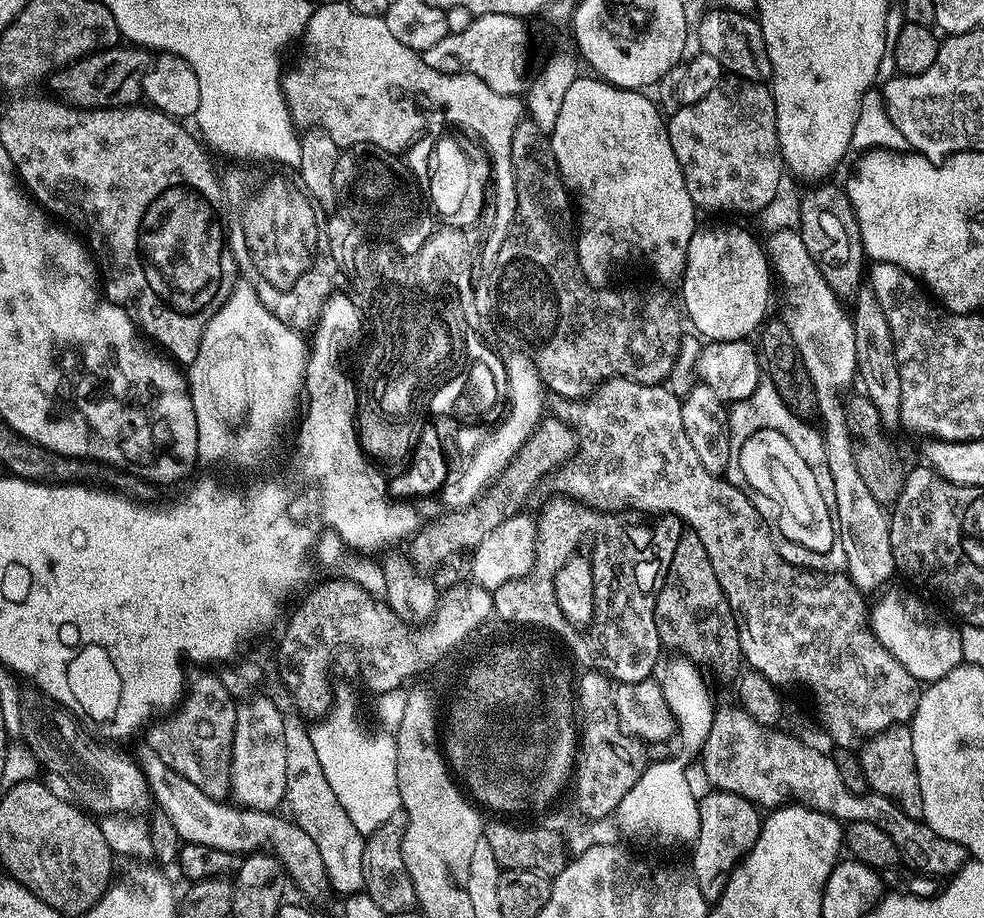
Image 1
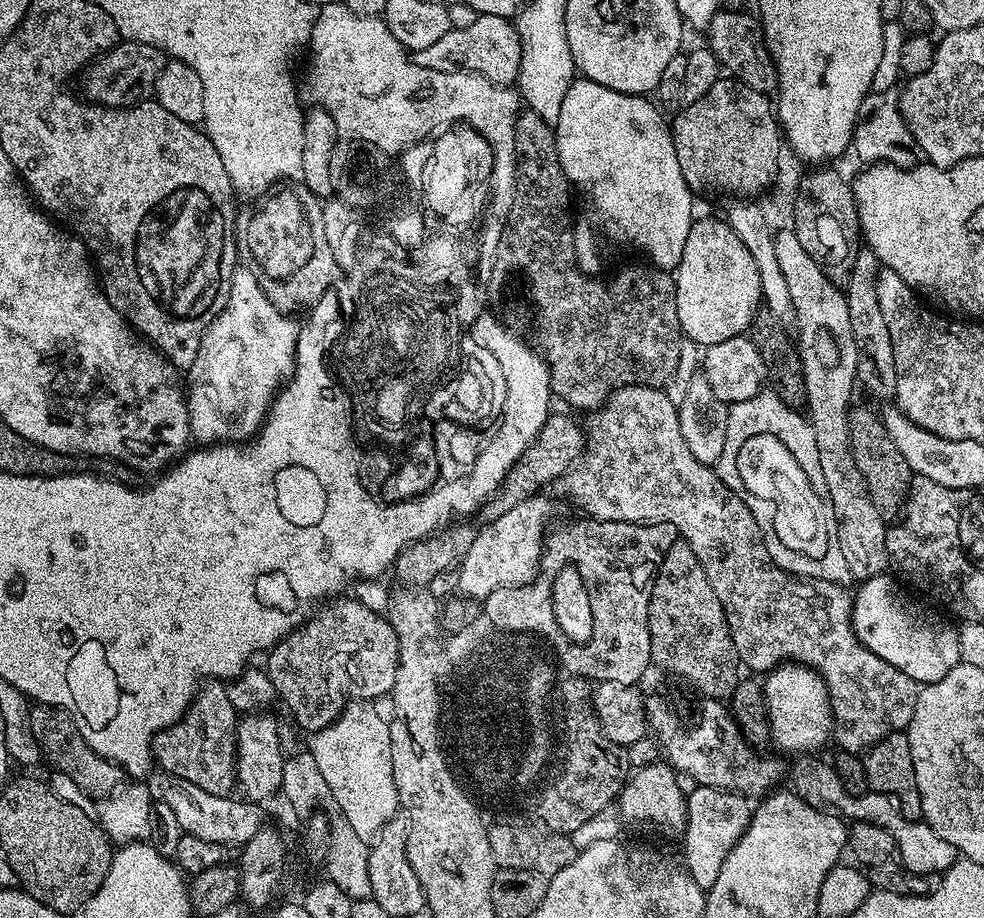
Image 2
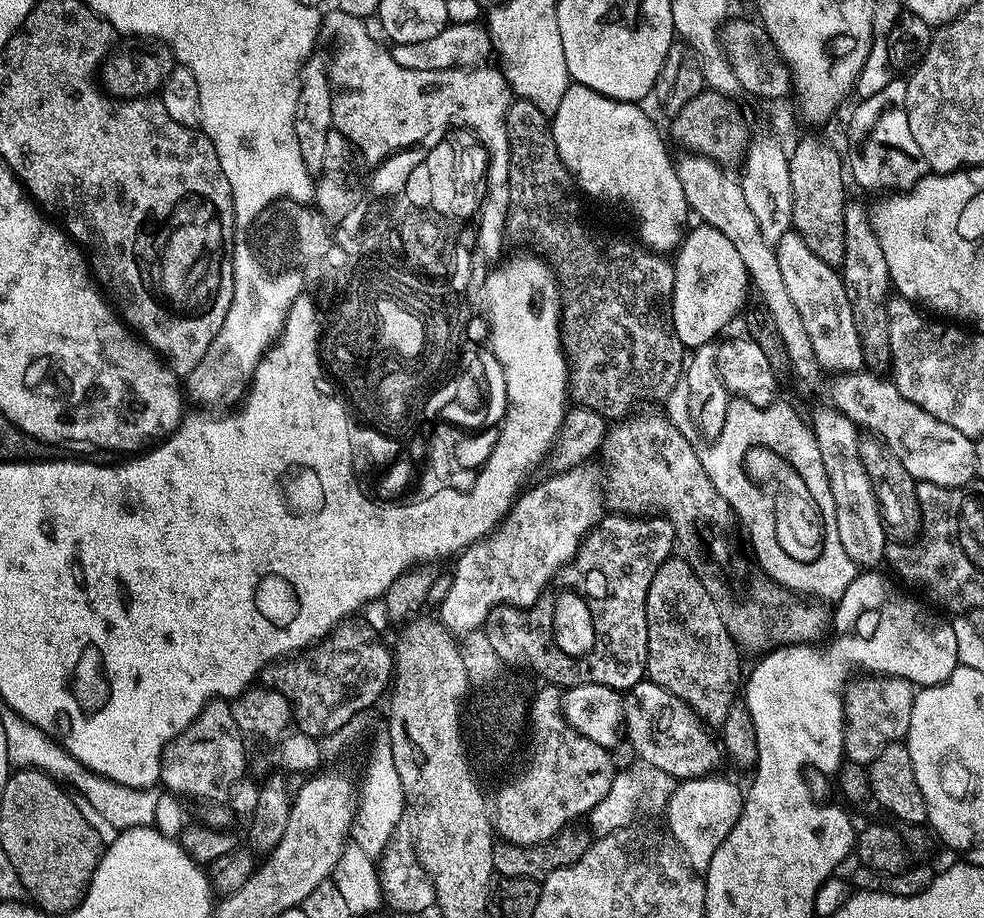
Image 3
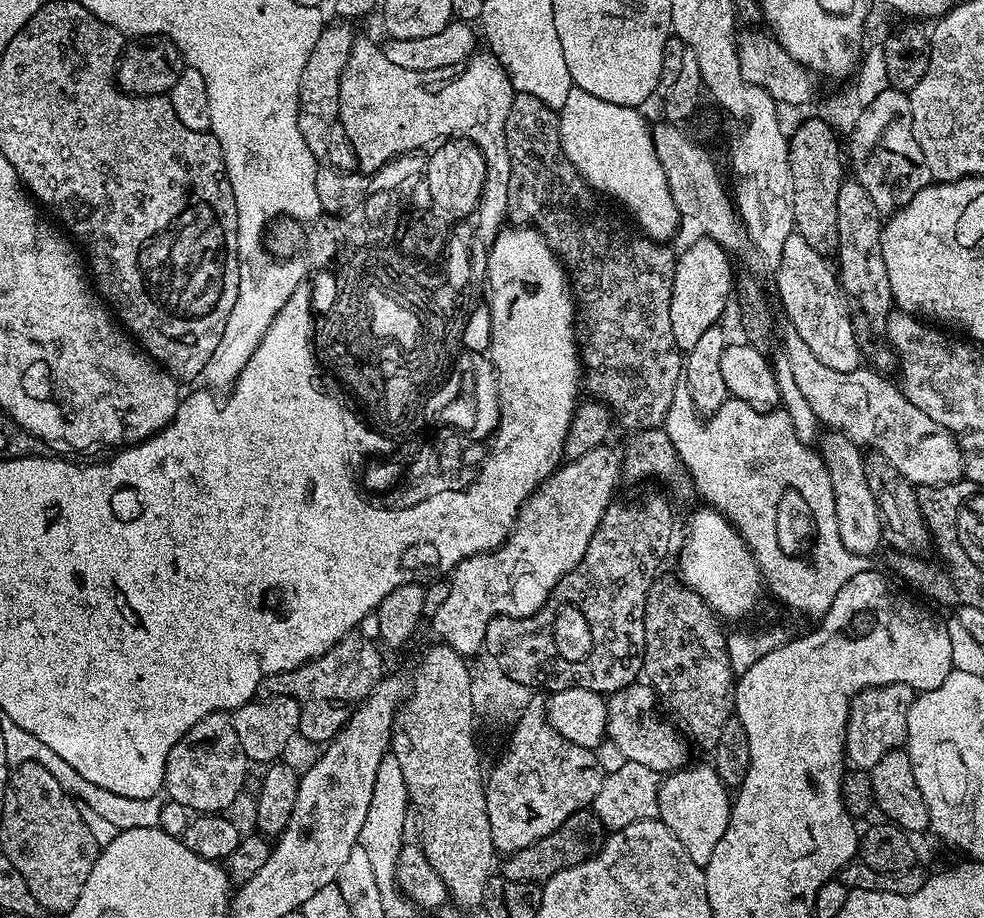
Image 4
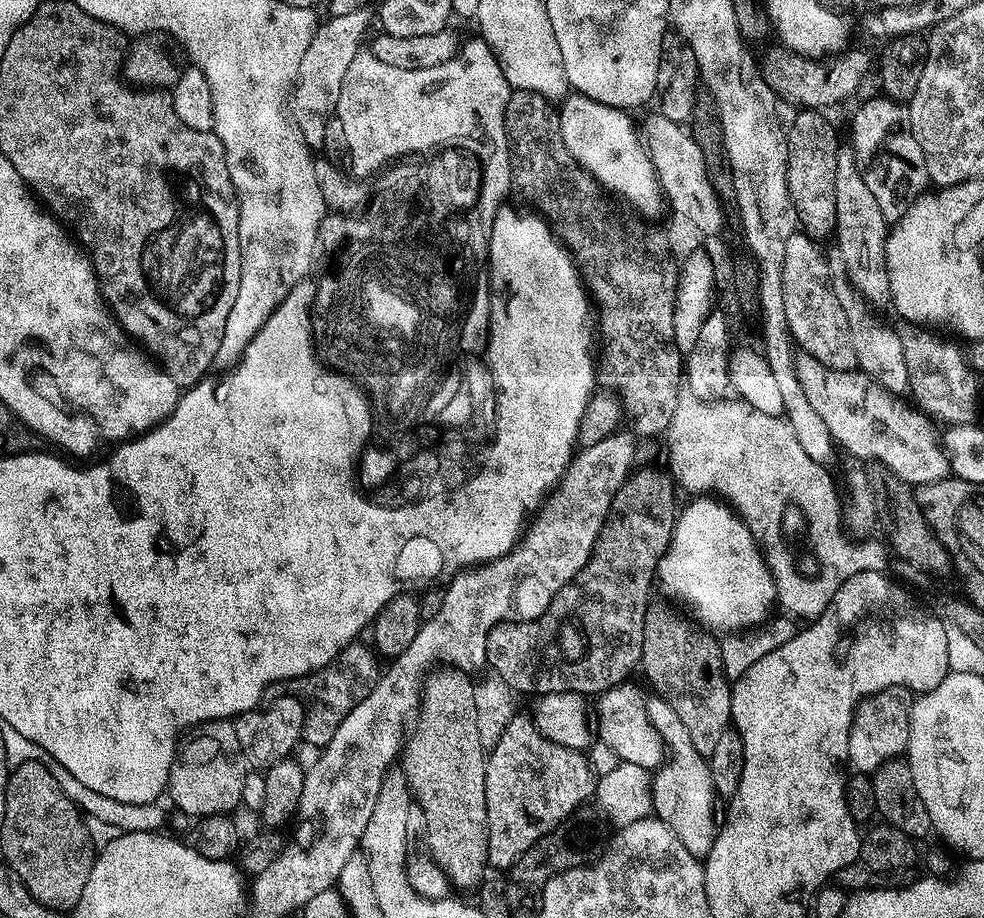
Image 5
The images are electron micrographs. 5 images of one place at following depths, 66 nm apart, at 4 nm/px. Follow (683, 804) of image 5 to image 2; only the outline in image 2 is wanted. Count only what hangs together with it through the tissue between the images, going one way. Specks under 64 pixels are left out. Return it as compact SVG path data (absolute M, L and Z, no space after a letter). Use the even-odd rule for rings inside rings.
M696 786L693 789L693 792L689 791L686 796L687 824L682 833L682 839L684 839L682 862L690 870L694 882L698 882L700 888L707 890L714 886L714 882L718 882L718 873L722 870L722 862L726 862L730 850L734 850L734 846L742 838L744 831L748 829L754 808L753 805L748 805L751 803L738 792L725 792L723 788L705 788L703 786Z

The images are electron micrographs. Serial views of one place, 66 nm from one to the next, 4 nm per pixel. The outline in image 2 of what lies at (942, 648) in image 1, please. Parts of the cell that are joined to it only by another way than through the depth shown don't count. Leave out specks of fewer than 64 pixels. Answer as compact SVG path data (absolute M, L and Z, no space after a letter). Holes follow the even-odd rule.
M881 574L863 581L860 589L855 589L852 601L852 628L856 637L878 658L890 662L902 674L914 678L923 686L946 678L950 670L960 663L958 631L951 628L940 616L927 612L920 604L915 604L891 575Z

